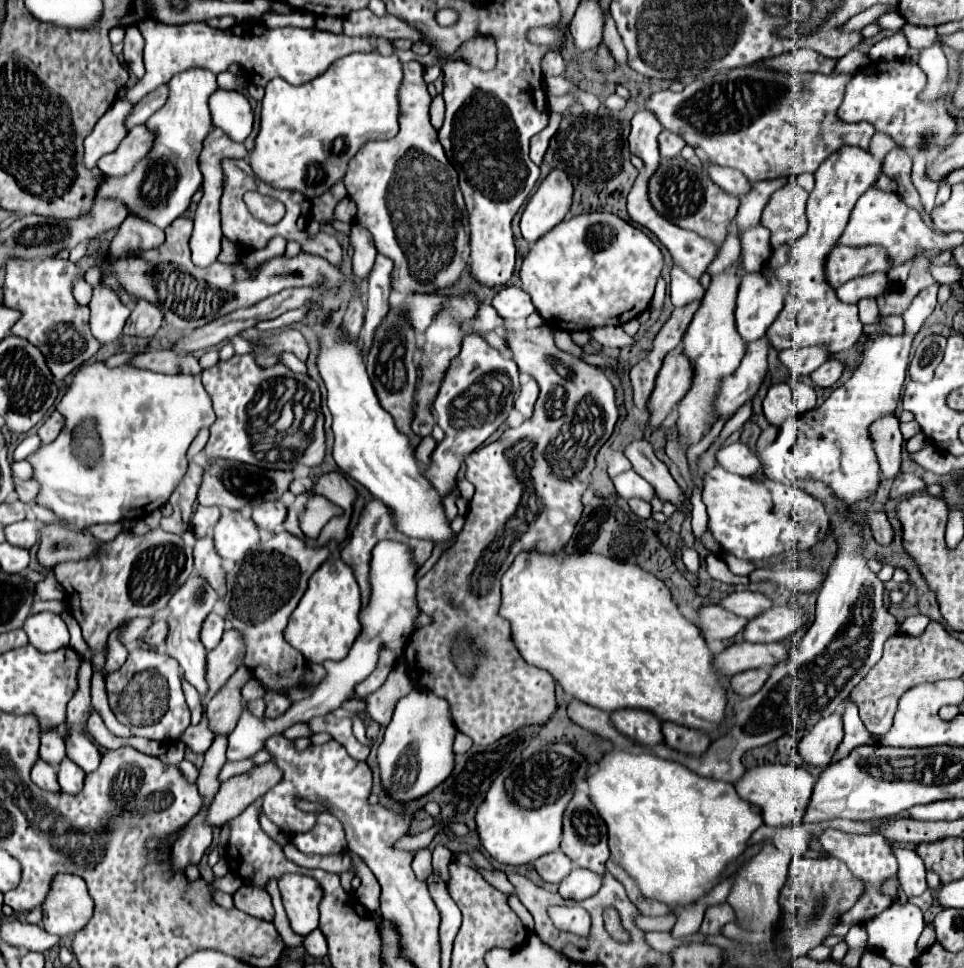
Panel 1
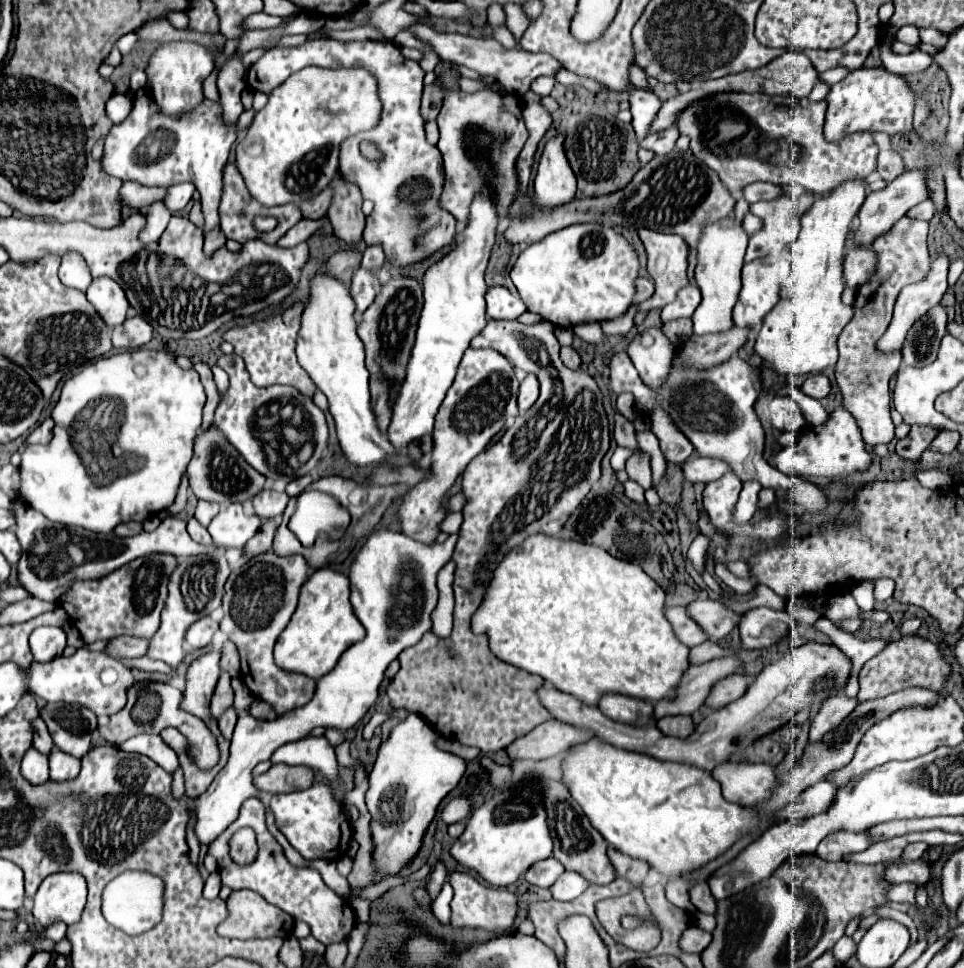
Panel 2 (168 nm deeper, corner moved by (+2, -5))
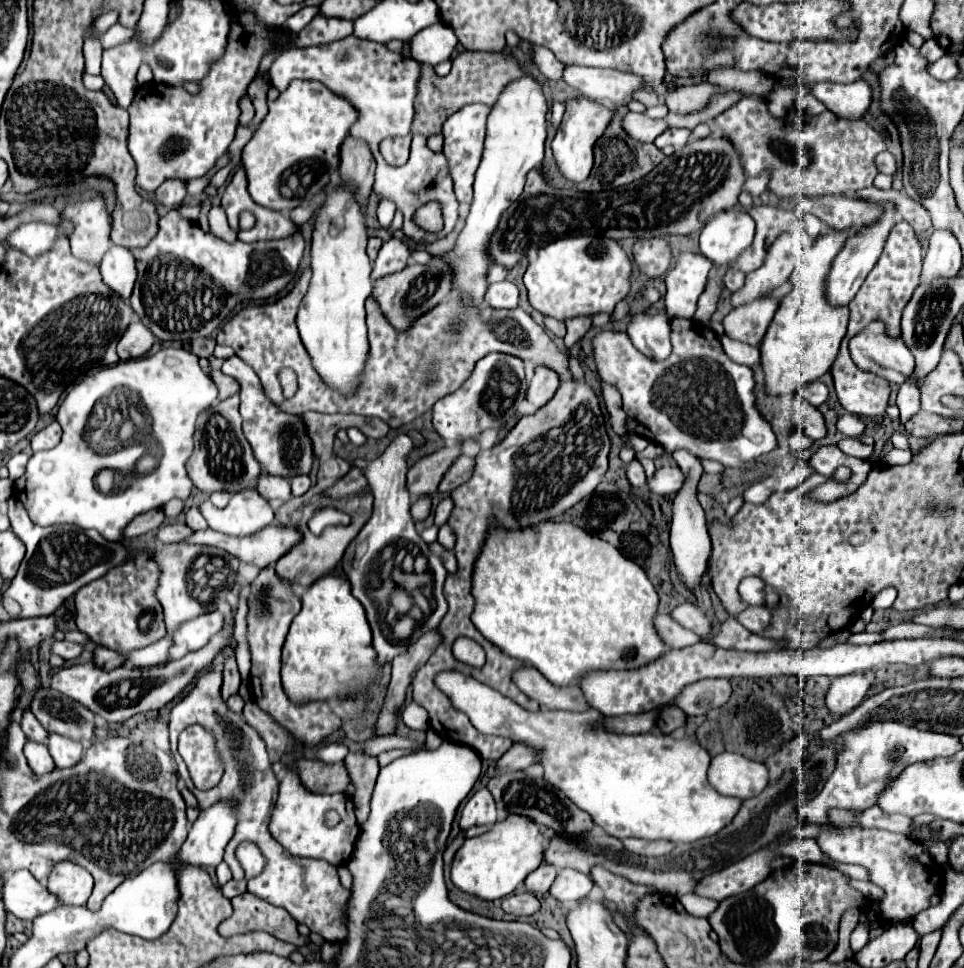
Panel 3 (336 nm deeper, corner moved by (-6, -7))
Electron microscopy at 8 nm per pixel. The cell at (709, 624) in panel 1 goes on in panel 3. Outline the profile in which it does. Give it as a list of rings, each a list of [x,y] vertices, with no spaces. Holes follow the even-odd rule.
[[[668,614],[656,616],[654,628],[656,628],[660,640],[664,644],[668,644],[670,648],[686,648],[686,646],[692,646],[692,644],[700,642],[700,638],[694,632],[682,628],[680,624],[674,624],[674,620],[670,620]]]

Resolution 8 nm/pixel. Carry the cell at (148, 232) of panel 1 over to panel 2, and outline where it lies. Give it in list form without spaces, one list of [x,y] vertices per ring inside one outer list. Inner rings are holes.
[[[154,202],[146,208],[142,208],[140,214],[146,218],[146,226],[140,232],[140,240],[146,242],[146,244],[156,242],[162,236],[162,232],[166,230],[168,220],[170,220],[172,214],[162,206],[162,202]]]

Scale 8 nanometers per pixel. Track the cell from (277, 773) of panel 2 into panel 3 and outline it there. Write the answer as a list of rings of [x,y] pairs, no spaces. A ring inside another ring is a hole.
[[[298,760],[296,770],[300,774],[302,784],[316,794],[346,792],[350,784],[350,776],[344,762],[326,764],[322,760]]]

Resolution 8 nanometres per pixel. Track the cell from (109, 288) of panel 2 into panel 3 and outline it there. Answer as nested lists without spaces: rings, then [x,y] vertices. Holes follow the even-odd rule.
[[[112,244],[100,262],[100,272],[102,280],[106,280],[106,284],[118,292],[118,296],[128,298],[136,280],[136,262],[132,250]]]

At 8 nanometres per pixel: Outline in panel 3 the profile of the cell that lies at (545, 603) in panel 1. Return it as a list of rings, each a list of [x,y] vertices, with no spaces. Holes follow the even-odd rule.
[[[548,520],[516,532],[492,524],[474,562],[472,596],[476,600],[472,622],[482,636],[498,644],[508,656],[538,668],[556,686],[578,682],[590,670],[646,666],[670,650],[658,640],[652,626],[658,594],[644,570],[624,558],[614,546],[590,536],[572,522]]]

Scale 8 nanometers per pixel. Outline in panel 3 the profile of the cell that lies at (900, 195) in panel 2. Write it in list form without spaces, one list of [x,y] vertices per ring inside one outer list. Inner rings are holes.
[[[884,204],[884,206],[886,206],[886,216],[882,220],[878,220],[878,224],[874,224],[874,228],[866,228],[866,232],[862,232],[862,236],[852,236],[850,240],[846,240],[844,248],[832,260],[830,272],[828,272],[826,282],[824,282],[824,294],[826,294],[826,300],[828,300],[830,306],[846,306],[846,304],[850,304],[850,300],[856,296],[856,292],[864,284],[866,276],[874,268],[878,256],[882,254],[884,240],[886,240],[890,228],[894,224],[894,220],[892,220],[894,208],[888,206],[888,204]]]

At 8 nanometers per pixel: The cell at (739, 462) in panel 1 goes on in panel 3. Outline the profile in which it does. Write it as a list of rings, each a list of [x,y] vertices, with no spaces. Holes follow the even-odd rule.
[[[662,466],[654,472],[652,478],[646,480],[650,492],[654,494],[670,494],[670,492],[678,492],[678,488],[682,486],[682,472],[680,468],[670,468],[670,466]]]

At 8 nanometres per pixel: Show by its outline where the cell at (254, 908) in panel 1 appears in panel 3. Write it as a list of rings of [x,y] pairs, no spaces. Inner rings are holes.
[[[240,894],[232,898],[232,906],[234,914],[218,928],[222,936],[266,930],[272,936],[278,936],[280,940],[294,946],[304,946],[308,942],[308,936],[302,936],[298,932],[298,922],[284,908],[272,906],[254,894]]]

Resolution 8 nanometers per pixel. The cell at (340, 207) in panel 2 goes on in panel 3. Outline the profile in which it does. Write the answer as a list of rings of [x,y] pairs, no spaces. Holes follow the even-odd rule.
[[[348,136],[340,148],[340,174],[344,184],[358,184],[358,200],[362,204],[366,204],[370,196],[374,184],[374,168],[376,162],[368,144],[360,138]]]

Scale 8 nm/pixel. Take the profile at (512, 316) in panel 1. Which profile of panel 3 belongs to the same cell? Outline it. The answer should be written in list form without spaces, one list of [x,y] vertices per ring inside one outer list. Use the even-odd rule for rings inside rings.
[[[502,280],[488,286],[484,302],[492,308],[516,308],[518,306],[518,288],[516,284]]]

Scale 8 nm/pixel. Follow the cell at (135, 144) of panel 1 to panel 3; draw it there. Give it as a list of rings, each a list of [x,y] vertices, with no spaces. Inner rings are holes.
[[[230,4],[234,8],[230,8],[230,34],[228,34],[228,46],[224,50],[224,54],[214,60],[210,64],[208,74],[198,80],[198,94],[190,94],[182,88],[172,88],[166,84],[158,84],[158,82],[150,82],[144,86],[138,86],[132,104],[128,106],[128,114],[130,114],[130,136],[128,136],[128,150],[136,162],[138,174],[136,174],[136,184],[146,190],[146,192],[156,192],[156,188],[162,184],[162,180],[166,178],[182,178],[182,180],[191,180],[204,176],[214,164],[216,160],[228,150],[230,142],[234,140],[234,132],[238,126],[238,116],[240,116],[240,100],[246,96],[246,88],[248,84],[254,80],[260,60],[266,54],[274,54],[274,52],[284,52],[286,48],[292,46],[316,46],[316,44],[328,44],[334,40],[342,40],[344,36],[350,36],[354,32],[354,24],[350,20],[344,18],[328,18],[324,14],[316,14],[314,20],[304,26],[300,32],[290,34],[286,30],[276,30],[276,28],[268,28],[264,24],[258,22],[258,18],[254,16],[254,12],[244,10],[236,4]]]

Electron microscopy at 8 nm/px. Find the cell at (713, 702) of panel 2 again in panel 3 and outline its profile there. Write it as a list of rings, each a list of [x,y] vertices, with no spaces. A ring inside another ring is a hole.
[[[712,678],[690,684],[676,696],[674,702],[686,716],[698,716],[712,708],[722,706],[730,698],[730,694],[732,694],[730,680]]]

